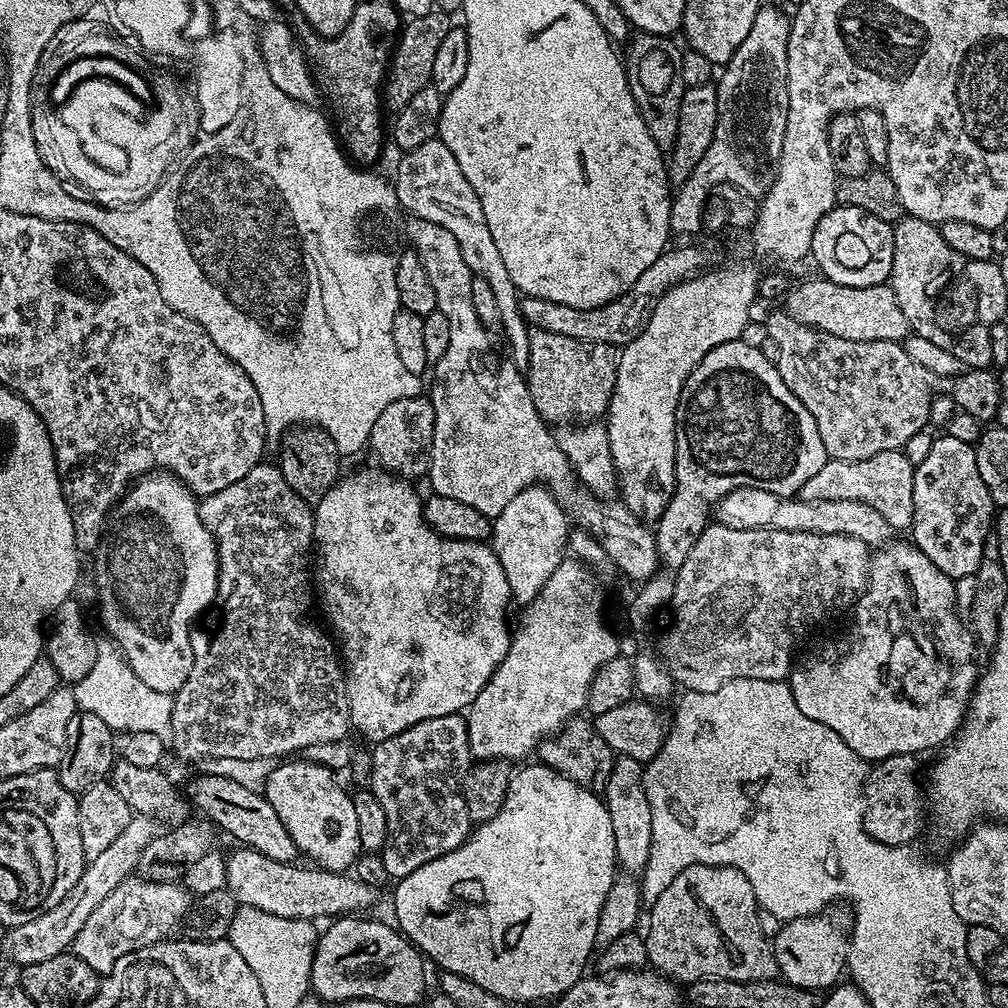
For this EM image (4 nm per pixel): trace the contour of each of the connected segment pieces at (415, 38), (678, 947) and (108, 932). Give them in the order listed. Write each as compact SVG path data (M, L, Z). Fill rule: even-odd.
M433 10L421 16L411 17L401 27L382 89L382 104L387 111L389 108L389 113L400 112L402 106L406 106L406 102L410 102L410 98L414 98L414 94L418 94L418 90L431 85L434 53L442 43L442 38L446 38L446 34L454 26L453 21L448 20L451 20L449 13Z
M695 864L670 882L658 902L654 902L646 912L648 932L644 945L648 964L661 976L673 981L691 982L693 980L733 980L734 982L758 982L774 980L780 976L780 967L772 949L772 940L762 934L760 929L761 909L756 903L756 895L742 870L730 866L706 866Z
M129 878L120 883L110 898L100 903L90 918L86 918L86 926L78 930L78 938L74 938L70 951L98 974L106 974L118 958L175 937L189 912L190 893L183 883Z

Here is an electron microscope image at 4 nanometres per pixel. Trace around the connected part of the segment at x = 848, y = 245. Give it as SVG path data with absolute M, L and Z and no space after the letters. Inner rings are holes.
M837 206L831 208L818 222L812 239L811 259L816 259L820 267L819 275L830 282L838 282L842 286L878 286L889 283L894 266L894 234L893 225L882 222L882 218L874 218L874 214L866 214L866 210Z

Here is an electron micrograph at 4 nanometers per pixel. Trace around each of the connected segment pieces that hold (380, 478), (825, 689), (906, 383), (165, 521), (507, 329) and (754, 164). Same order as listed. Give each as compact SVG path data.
M375 470L376 472L352 472L341 475L336 485L322 497L314 506L312 513L312 539L314 541L314 584L318 589L318 604L324 607L324 612L328 615L328 620L332 623L331 631L334 633L335 639L338 641L338 652L342 657L342 667L346 673L348 682L348 701L350 702L350 718L352 719L351 727L356 728L371 742L379 742L390 738L394 734L398 734L402 730L406 730L410 726L414 726L418 722L422 722L426 718L442 718L446 714L460 714L469 708L474 702L474 698L478 698L478 694L482 690L482 686L486 686L486 682L490 682L490 678L494 674L494 670L502 662L502 658L506 658L508 647L512 641L512 632L510 624L508 628L508 604L512 600L512 591L510 590L510 582L506 582L506 570L502 570L502 562L498 562L495 552L487 543L478 540L455 540L449 536L438 534L424 521L424 506L422 496L415 492L413 485L409 481L392 475L391 472L383 470Z
M884 546L880 552L871 557L868 565L868 584L864 587L864 592L854 605L856 621L848 628L848 633L841 638L837 644L824 644L817 652L812 652L809 656L804 656L795 661L792 671L788 673L787 684L794 694L794 702L806 718L810 718L813 724L825 724L828 730L841 740L846 748L852 751L854 756L859 756L864 762L879 762L897 756L898 754L921 754L928 752L931 748L939 749L947 745L955 736L960 724L964 721L964 713L968 710L968 702L972 698L972 690L978 683L978 667L976 668L976 652L978 645L970 631L969 625L961 620L956 613L956 585L922 550L914 546L908 548L892 548Z
M786 310L779 311L766 316L768 336L774 338L780 351L774 362L776 369L794 398L810 410L810 418L814 418L814 426L818 426L818 435L822 438L822 446L826 446L829 460L865 460L874 458L874 454L901 451L914 434L929 427L930 402L937 394L949 396L959 411L973 415L978 421L996 420L1000 405L1000 378L995 371L969 368L958 376L939 376L926 370L926 366L918 366L918 362L906 354L903 343L895 340L850 342L850 338L834 338L834 334L826 334L790 318Z
M157 471L155 474L141 476L124 493L124 497L117 502L115 508L109 512L104 525L104 531L100 534L100 544L96 547L94 559L96 559L96 568L94 567L94 592L98 600L100 596L100 612L104 615L104 628L109 632L105 633L111 637L120 652L123 653L123 657L127 660L129 667L132 668L134 674L146 686L152 690L175 694L184 685L186 678L190 676L192 663L197 658L197 653L195 651L192 652L192 623L211 604L215 605L217 603L216 591L218 590L220 567L218 566L218 554L216 553L216 539L210 534L210 530L206 530L206 526L202 522L197 497L193 496L187 486L170 472Z
M442 143L423 144L403 153L399 158L401 160L396 164L394 179L397 205L401 209L404 207L409 217L434 222L454 234L472 275L489 284L494 294L500 315L500 328L508 342L508 352L512 355L511 363L521 370L527 369L532 332L520 316L522 294L514 286L514 278L506 274L502 254L498 254L498 246L494 238L490 238L490 226L486 226L486 214L482 214L482 202L478 202L474 186L466 182L466 174L462 174L458 162L454 162L454 154L450 154L450 150L446 150Z
M762 6L754 14L750 34L734 58L723 65L715 81L718 94L718 126L710 150L694 166L694 174L675 189L670 210L672 232L700 232L700 215L714 186L738 186L746 194L762 198L776 177L776 163L782 154L782 138L788 121L788 43L792 21L780 8Z

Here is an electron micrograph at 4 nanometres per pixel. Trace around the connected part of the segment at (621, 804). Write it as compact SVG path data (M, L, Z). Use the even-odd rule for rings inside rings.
M616 756L612 762L610 782L606 782L602 799L614 826L616 863L625 873L639 874L650 862L650 802L646 802L644 765L634 758Z

